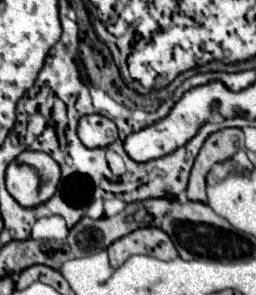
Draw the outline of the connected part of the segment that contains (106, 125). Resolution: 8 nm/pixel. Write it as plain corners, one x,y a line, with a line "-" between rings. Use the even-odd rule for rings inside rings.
88,114
78,122
78,138
88,148
102,148
118,138
118,130
110,118
102,114

